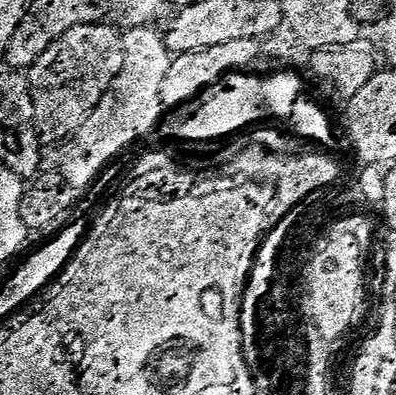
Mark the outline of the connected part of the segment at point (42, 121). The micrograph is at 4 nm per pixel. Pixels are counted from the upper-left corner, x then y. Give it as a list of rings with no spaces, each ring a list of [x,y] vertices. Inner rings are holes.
[[[79,26],[70,28],[70,32],[63,34],[34,65],[28,67],[26,77],[28,87],[32,93],[34,104],[34,120],[36,121],[36,132],[40,136],[41,143],[60,144],[72,137],[82,124],[98,108],[102,96],[106,96],[107,90],[114,83],[123,66],[123,40],[121,31],[110,26]]]

